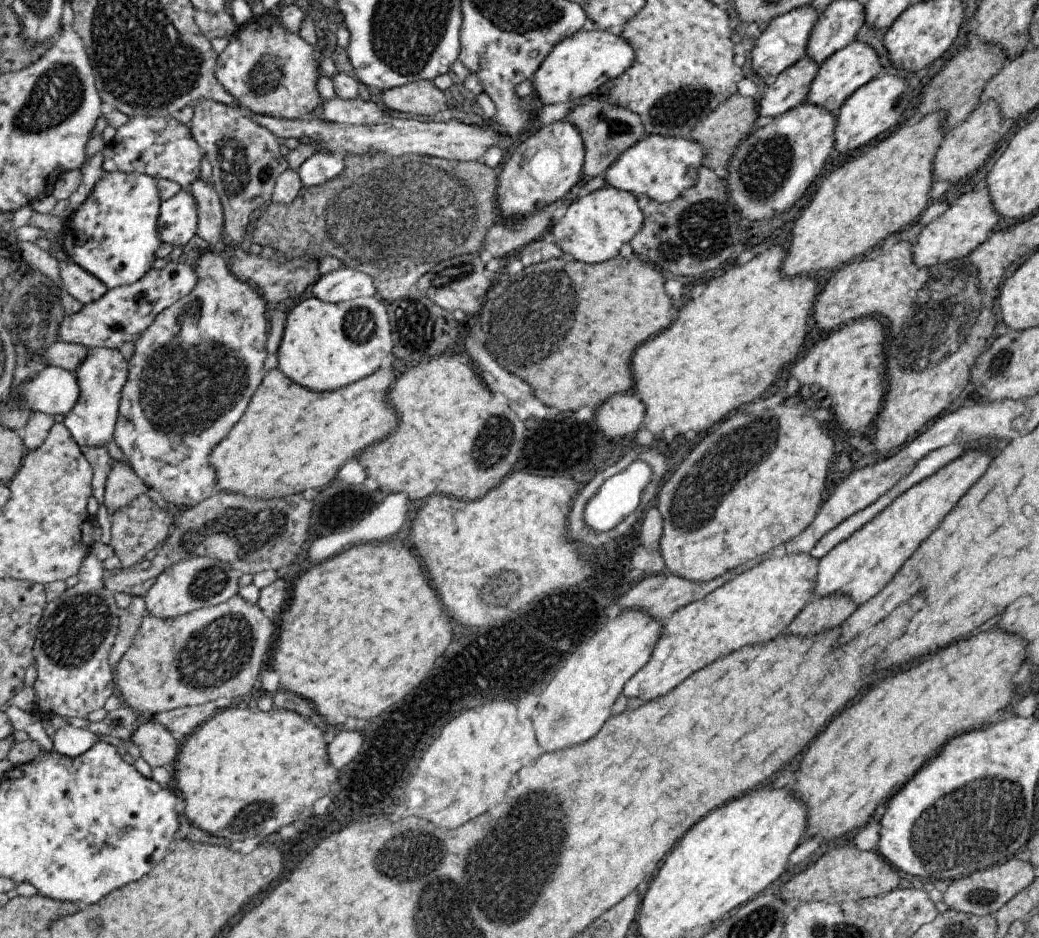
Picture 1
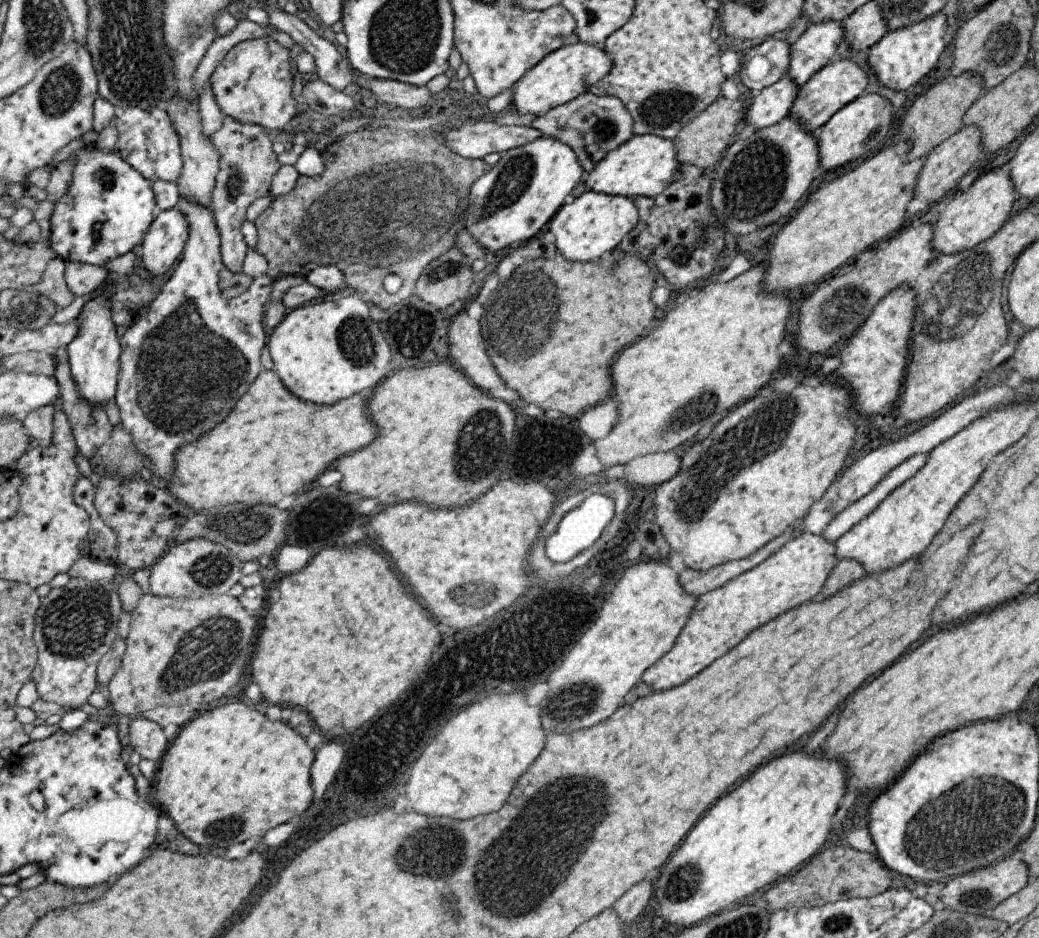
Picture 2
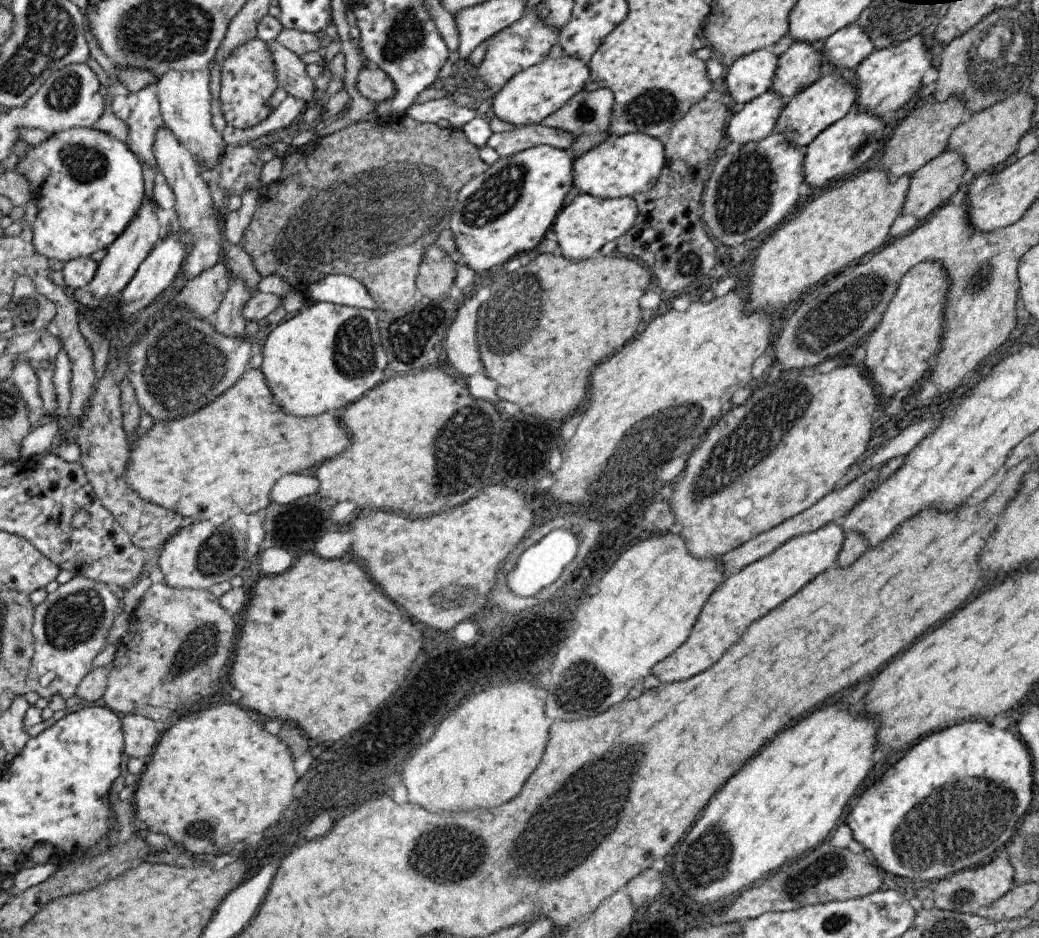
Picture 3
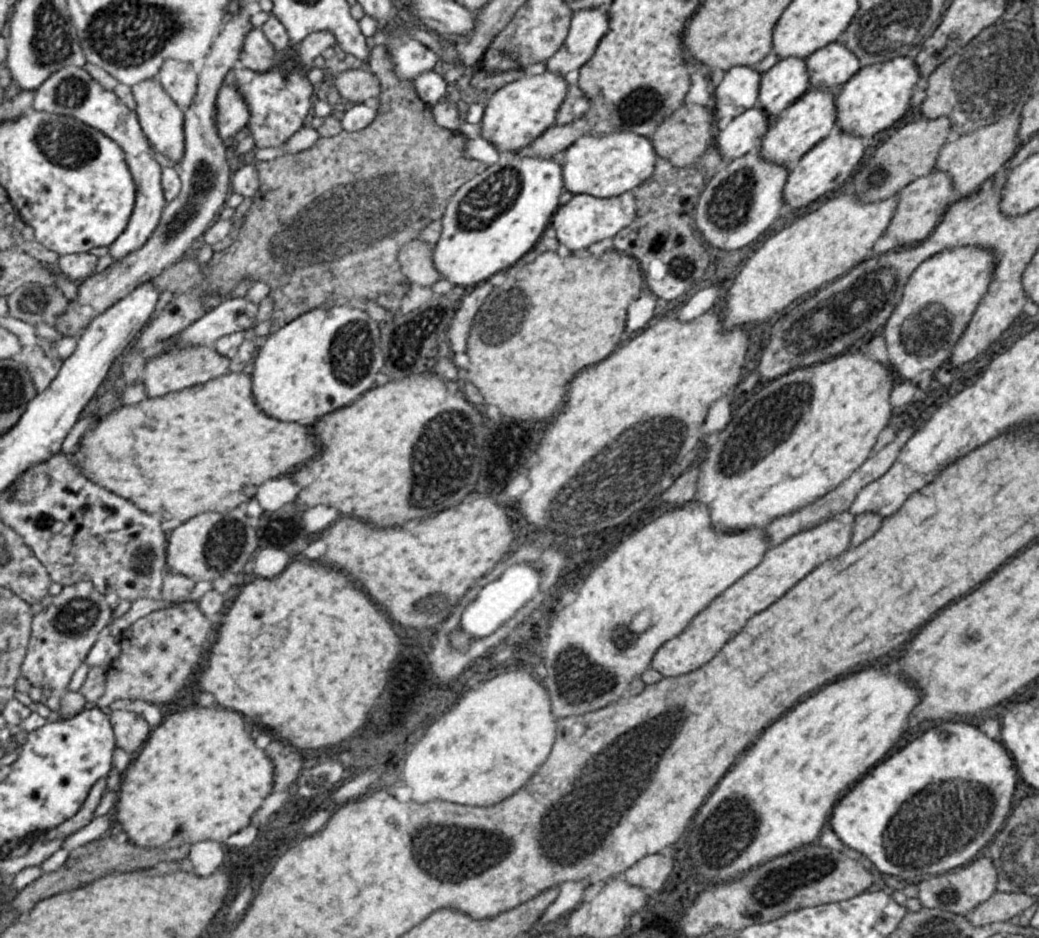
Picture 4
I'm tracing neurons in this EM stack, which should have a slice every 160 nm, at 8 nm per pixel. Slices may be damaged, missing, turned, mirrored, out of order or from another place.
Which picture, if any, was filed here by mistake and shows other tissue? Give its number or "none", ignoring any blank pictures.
none

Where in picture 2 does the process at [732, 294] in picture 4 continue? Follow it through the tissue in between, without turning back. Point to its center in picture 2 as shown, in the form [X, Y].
[864, 208]

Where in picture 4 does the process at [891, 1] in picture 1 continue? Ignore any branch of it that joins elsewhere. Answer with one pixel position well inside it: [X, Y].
[834, 65]

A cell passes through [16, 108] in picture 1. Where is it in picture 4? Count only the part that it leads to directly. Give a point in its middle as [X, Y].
[73, 92]

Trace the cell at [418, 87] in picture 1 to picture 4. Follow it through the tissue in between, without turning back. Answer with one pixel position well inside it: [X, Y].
[356, 86]

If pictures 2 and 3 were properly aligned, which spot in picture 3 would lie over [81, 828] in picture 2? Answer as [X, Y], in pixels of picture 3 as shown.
[81, 828]

